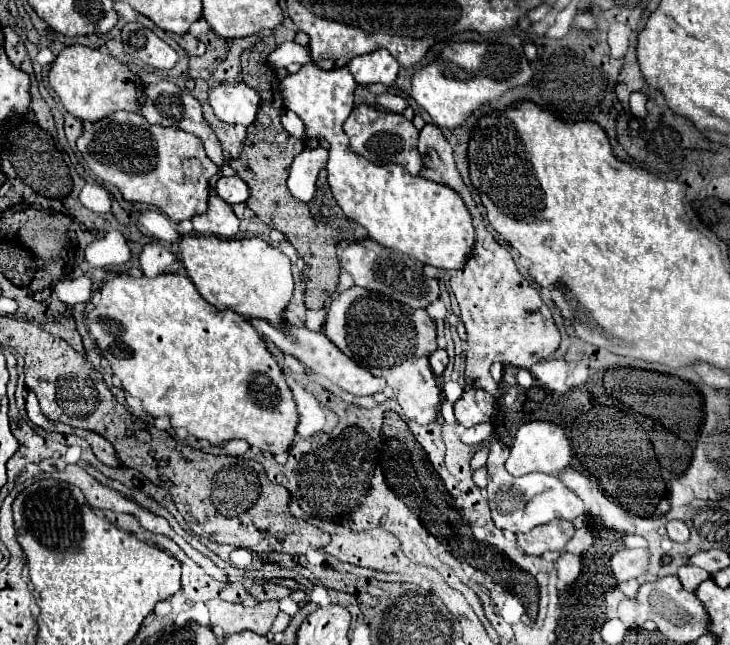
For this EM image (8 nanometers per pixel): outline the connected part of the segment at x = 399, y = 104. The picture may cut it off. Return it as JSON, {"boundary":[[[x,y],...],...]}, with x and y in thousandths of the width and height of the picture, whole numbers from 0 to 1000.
{"boundary":[[[525,144],[525,147],[519,147],[516,150],[516,157],[519,157],[519,163],[525,163],[525,167],[530,172],[537,172],[541,175],[552,175],[558,166],[560,166],[560,160],[558,160],[558,153],[552,153],[549,147],[538,147],[538,144]]]}

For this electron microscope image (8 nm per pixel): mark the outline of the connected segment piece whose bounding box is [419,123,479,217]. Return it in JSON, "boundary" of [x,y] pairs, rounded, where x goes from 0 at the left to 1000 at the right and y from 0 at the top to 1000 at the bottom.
{"boundary":[[[585,191],[579,200],[577,200],[577,209],[574,209],[574,234],[579,240],[579,250],[582,250],[582,259],[585,262],[596,262],[607,271],[610,284],[615,284],[618,293],[623,293],[634,309],[637,315],[648,324],[648,330],[656,336],[656,327],[651,321],[651,312],[645,309],[640,290],[634,287],[626,262],[623,262],[623,250],[621,250],[621,234],[618,234],[618,225],[612,222],[612,216],[607,212],[604,200],[596,197],[593,191]]]}

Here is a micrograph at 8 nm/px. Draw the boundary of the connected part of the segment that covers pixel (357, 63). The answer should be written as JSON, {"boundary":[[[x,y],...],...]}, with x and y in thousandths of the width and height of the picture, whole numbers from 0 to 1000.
{"boundary":[[[516,76],[503,85],[486,88],[475,104],[489,129],[495,129],[495,132],[522,129],[527,135],[538,132],[544,110],[547,110],[544,91],[536,88],[530,76]]]}

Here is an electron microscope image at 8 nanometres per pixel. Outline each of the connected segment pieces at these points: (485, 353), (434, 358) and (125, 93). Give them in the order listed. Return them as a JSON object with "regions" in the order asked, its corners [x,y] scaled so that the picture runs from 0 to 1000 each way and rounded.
{"regions":[[[[662,346],[651,352],[655,378],[649,381],[645,402],[637,408],[637,414],[626,417],[623,429],[618,429],[615,442],[618,451],[629,470],[632,479],[632,498],[640,510],[637,529],[638,566],[637,566],[637,606],[642,603],[662,603],[679,622],[686,616],[686,605],[671,581],[673,563],[700,563],[705,569],[727,569],[730,563],[752,553],[766,538],[766,510],[758,501],[752,476],[741,467],[736,448],[711,423],[705,414],[705,405],[692,383],[686,383],[664,355]]],[[[599,541],[599,544],[588,553],[588,563],[590,563],[590,575],[596,578],[599,594],[601,594],[601,584],[607,581],[607,575],[610,575],[610,569],[612,569],[612,544],[610,544],[610,541]]],[[[97,70],[89,73],[67,110],[67,129],[89,169],[105,181],[105,184],[141,184],[163,169],[171,172],[188,172],[188,147],[193,135],[193,122],[188,116],[179,116],[179,110],[152,88],[149,82],[141,82],[136,76],[122,76],[114,70]]]]}

